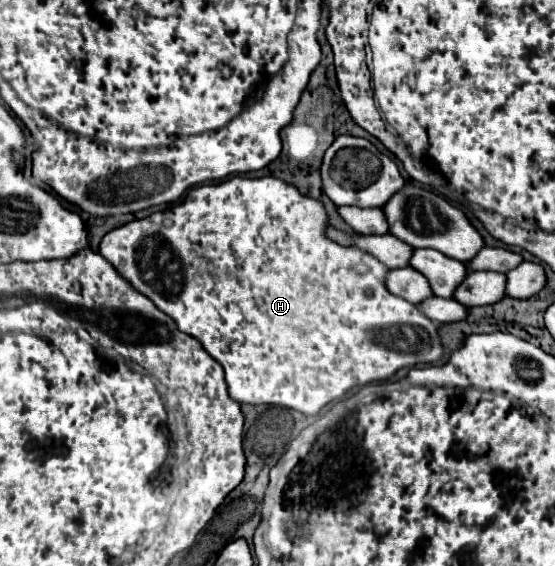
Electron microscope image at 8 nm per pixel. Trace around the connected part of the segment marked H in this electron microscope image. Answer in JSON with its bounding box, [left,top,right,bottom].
[100,176,442,416]

